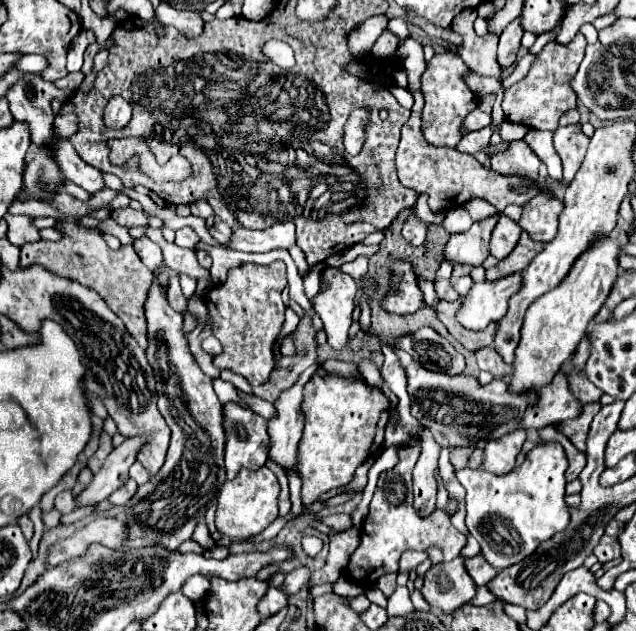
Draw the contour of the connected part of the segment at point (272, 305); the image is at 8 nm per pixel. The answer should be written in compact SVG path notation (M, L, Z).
M274 262L270 266L242 264L228 272L224 284L218 284L204 294L212 334L224 348L222 354L213 355L213 364L217 368L244 376L250 386L260 386L268 380L274 368L274 340L284 322L286 308L280 294L286 284L286 266L282 262Z

